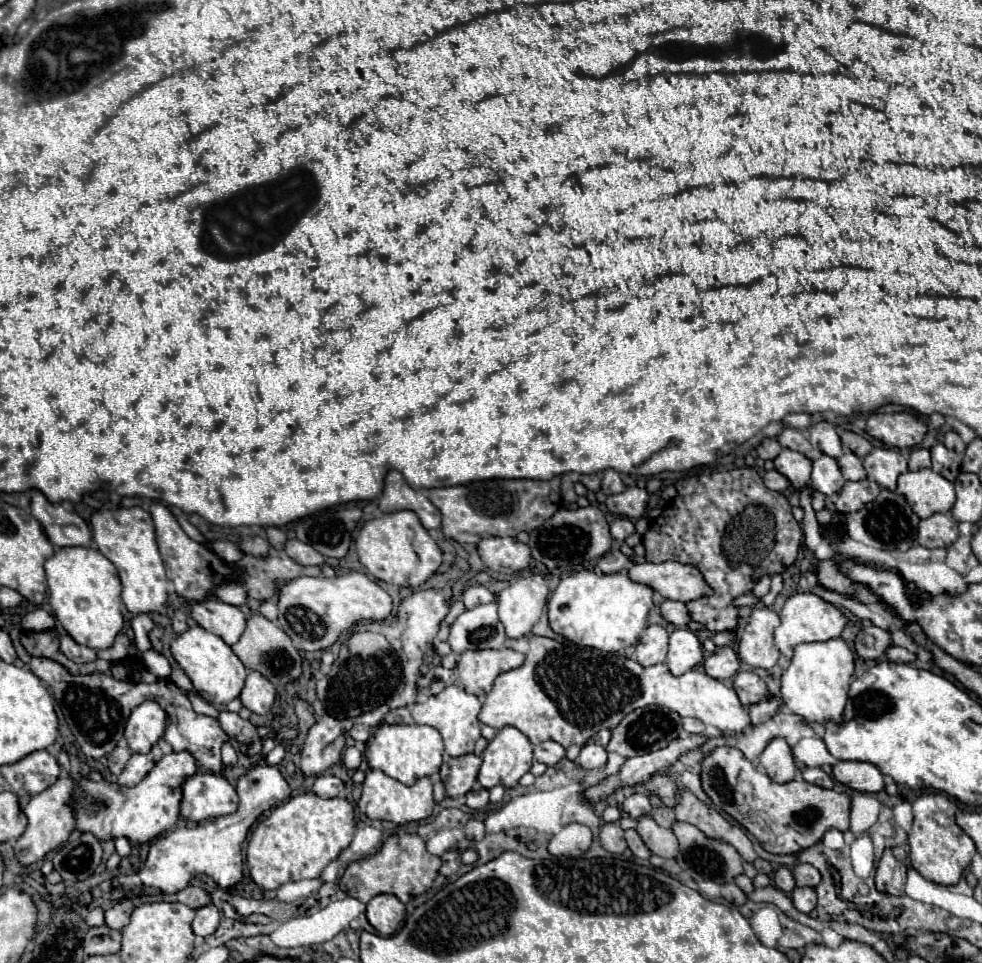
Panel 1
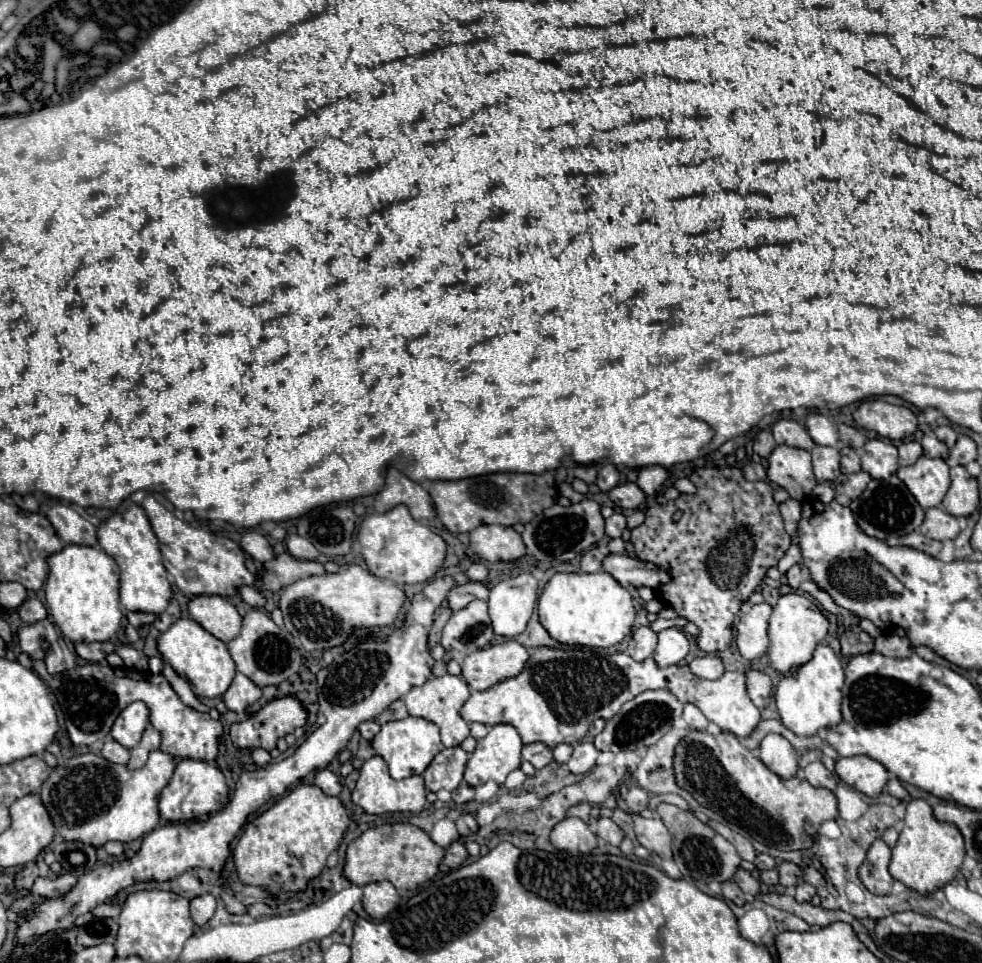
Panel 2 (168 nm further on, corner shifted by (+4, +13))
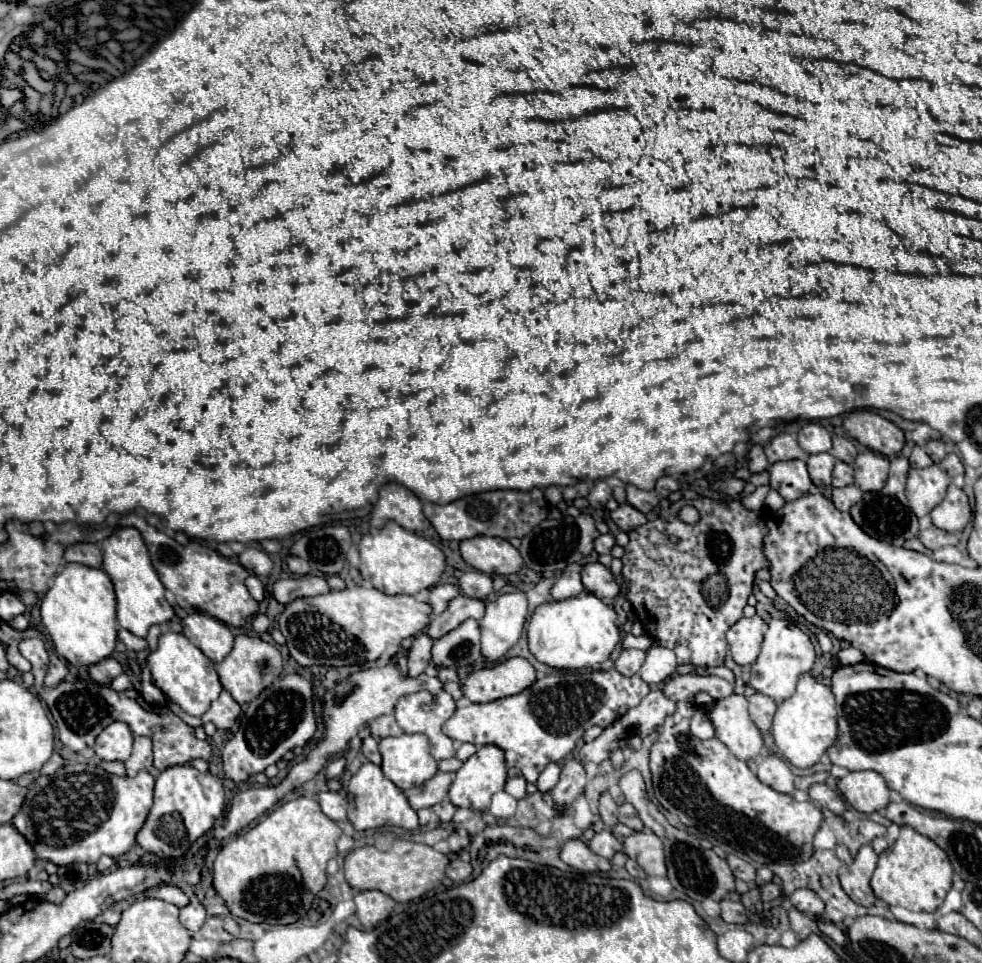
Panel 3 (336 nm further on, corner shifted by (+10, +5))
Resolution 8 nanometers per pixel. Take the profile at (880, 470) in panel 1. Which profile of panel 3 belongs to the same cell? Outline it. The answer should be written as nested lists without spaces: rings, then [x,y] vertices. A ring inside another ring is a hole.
[[[872,451],[858,453],[854,463],[854,483],[862,491],[880,491],[888,479],[888,467],[890,461],[884,455]]]

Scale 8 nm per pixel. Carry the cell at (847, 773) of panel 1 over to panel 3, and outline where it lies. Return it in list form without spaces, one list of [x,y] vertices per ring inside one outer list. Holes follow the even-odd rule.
[[[850,771],[838,779],[838,789],[860,813],[874,813],[890,803],[890,789],[876,771]]]

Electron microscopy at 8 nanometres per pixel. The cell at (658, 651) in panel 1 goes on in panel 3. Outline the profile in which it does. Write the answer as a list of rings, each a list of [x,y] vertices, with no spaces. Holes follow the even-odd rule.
[[[624,649],[620,653],[620,657],[616,659],[616,669],[626,675],[626,677],[632,677],[640,671],[642,663],[646,659],[646,651],[640,651],[640,649]]]

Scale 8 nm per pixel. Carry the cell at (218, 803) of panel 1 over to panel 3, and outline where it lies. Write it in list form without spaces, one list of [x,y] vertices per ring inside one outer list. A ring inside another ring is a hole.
[[[192,765],[168,767],[156,777],[154,805],[152,805],[152,811],[146,819],[146,825],[140,829],[140,833],[136,837],[136,843],[144,851],[150,851],[150,853],[160,855],[160,857],[182,857],[190,851],[190,845],[198,837],[202,837],[206,831],[212,829],[214,821],[222,815],[222,811],[224,811],[224,787],[222,787],[222,781],[218,777],[214,777],[210,773],[200,773]]]

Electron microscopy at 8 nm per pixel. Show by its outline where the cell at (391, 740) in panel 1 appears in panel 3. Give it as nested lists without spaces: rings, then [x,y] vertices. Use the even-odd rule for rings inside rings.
[[[422,733],[384,737],[380,739],[382,771],[400,789],[410,789],[412,785],[422,785],[436,771],[436,759],[430,755],[428,737]]]

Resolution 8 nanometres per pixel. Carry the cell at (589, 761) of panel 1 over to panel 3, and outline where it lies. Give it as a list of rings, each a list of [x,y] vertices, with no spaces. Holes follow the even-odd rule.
[[[566,759],[562,773],[560,773],[560,781],[552,789],[556,807],[562,809],[562,807],[572,805],[572,801],[576,799],[576,795],[580,791],[584,791],[584,787],[586,787],[586,771],[584,771],[582,763],[576,759]]]

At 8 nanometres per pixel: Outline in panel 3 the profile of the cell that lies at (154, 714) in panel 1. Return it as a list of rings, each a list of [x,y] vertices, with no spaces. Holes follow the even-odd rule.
[[[110,723],[98,737],[94,751],[104,761],[126,761],[132,753],[132,731],[126,723]]]

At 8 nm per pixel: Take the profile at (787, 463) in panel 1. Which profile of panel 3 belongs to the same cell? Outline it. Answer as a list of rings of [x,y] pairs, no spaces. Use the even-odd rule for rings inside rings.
[[[778,461],[776,465],[770,465],[770,487],[778,491],[786,501],[796,501],[804,495],[808,495],[808,489],[812,485],[806,463],[804,461]]]

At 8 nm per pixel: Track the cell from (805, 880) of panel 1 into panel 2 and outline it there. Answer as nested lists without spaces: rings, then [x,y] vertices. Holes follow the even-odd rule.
[[[780,863],[778,865],[778,875],[780,875],[780,885],[782,887],[794,887],[800,883],[802,871],[794,863]]]

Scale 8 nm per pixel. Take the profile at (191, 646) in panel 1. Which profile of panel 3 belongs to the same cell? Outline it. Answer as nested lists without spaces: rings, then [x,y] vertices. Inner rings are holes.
[[[164,633],[160,635],[158,649],[148,655],[148,667],[152,671],[154,683],[164,691],[164,695],[178,703],[190,715],[204,715],[212,701],[222,691],[220,677],[216,673],[216,663],[210,661],[196,645],[192,645],[182,633]]]

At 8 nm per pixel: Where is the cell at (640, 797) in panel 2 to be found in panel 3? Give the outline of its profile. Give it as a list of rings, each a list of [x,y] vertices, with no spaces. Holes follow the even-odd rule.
[[[622,803],[618,807],[618,821],[624,823],[624,825],[628,825],[628,827],[632,827],[632,829],[636,829],[636,831],[644,829],[644,825],[642,825],[636,809],[632,805],[628,805],[628,803]]]

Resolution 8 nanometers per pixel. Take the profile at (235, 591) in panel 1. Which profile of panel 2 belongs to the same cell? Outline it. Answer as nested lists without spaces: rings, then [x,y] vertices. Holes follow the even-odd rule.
[[[240,587],[240,597],[242,597],[248,605],[252,605],[252,607],[256,607],[256,609],[264,609],[264,605],[266,605],[266,597],[264,597],[260,591],[256,591],[254,587]]]

